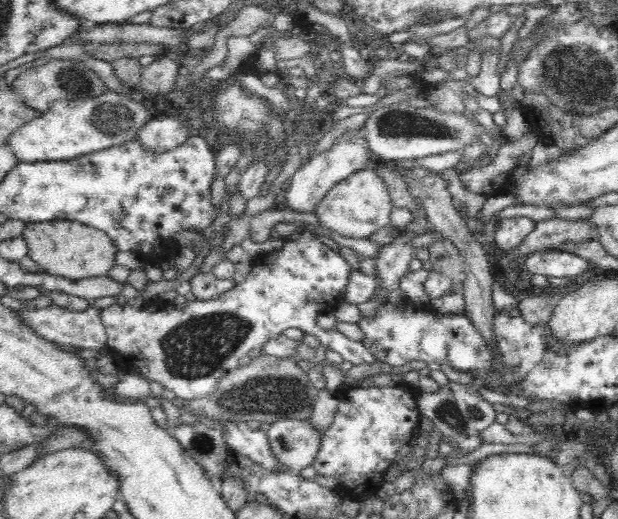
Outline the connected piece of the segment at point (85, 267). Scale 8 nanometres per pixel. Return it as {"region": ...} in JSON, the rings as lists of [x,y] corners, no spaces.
{"region":[[[78,221],[27,222],[21,237],[27,243],[28,256],[39,264],[40,271],[51,275],[71,279],[107,276],[115,265],[115,253],[118,249],[115,248],[113,240],[100,229],[91,228]]]}

